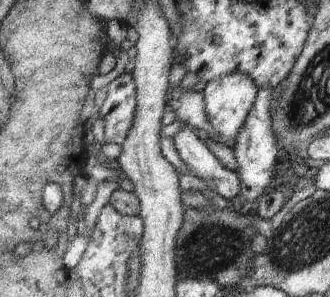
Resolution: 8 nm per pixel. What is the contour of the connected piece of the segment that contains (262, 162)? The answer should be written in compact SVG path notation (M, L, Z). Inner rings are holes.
M272 88L258 89L255 102L246 116L244 126L240 128L236 141L234 142L234 156L237 160L237 176L239 177L241 188L240 195L245 200L255 200L263 194L263 190L271 184L273 172L278 172L278 157L280 150L276 143L274 130L272 129L272 112L270 104L274 97Z

